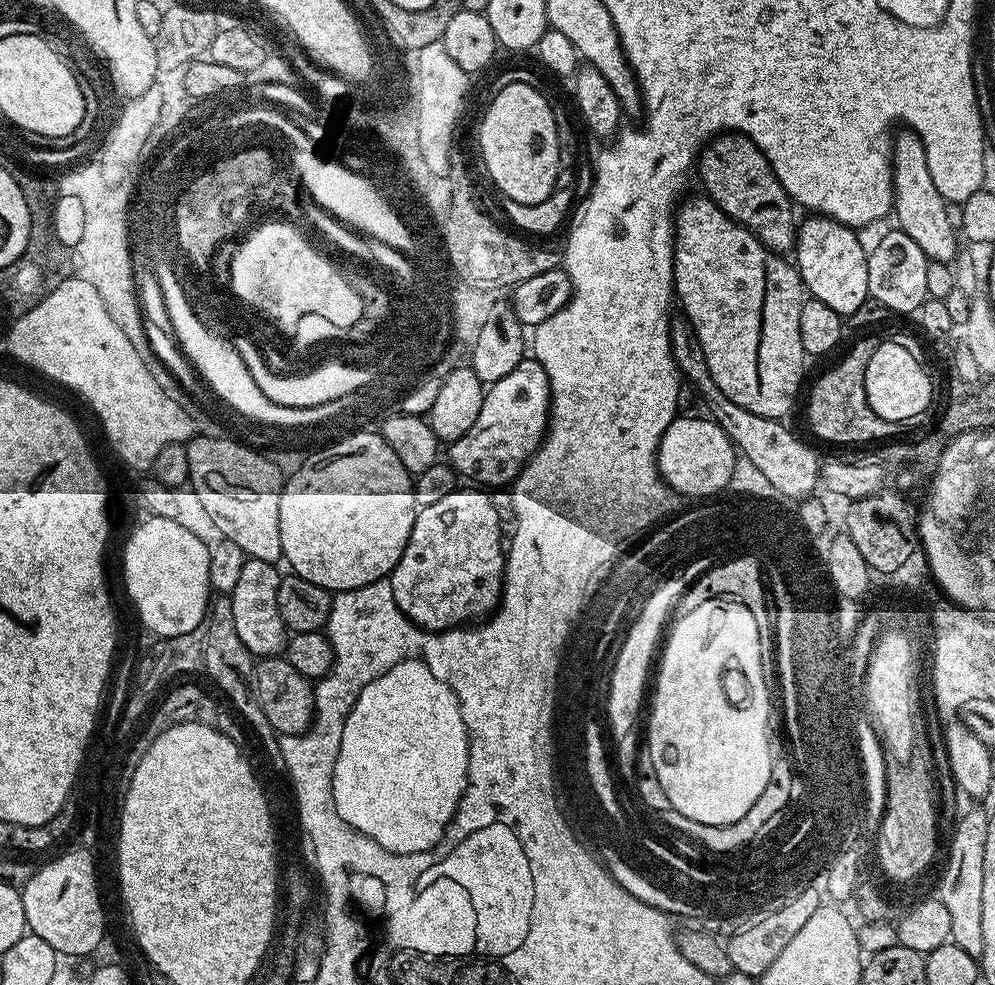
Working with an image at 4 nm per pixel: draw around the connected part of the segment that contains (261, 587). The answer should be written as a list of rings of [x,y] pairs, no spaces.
[[[245,559],[236,586],[228,598],[238,638],[256,658],[281,655],[286,648],[288,631],[277,606],[277,590],[282,579],[278,569],[276,564],[262,562],[261,559]]]

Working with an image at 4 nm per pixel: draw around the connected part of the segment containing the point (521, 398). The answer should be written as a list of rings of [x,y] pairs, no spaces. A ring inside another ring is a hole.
[[[534,358],[520,360],[506,378],[487,385],[482,410],[478,410],[474,426],[470,426],[462,438],[447,445],[447,463],[461,477],[469,476],[473,485],[488,490],[511,485],[544,440],[551,410],[552,391],[546,370]]]

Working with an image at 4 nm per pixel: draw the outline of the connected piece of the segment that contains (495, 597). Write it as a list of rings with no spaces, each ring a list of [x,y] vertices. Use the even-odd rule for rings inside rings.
[[[467,487],[417,511],[406,550],[390,573],[398,610],[425,632],[447,632],[450,628],[483,621],[496,611],[504,590],[506,544],[500,541],[500,512],[492,505],[487,491]]]

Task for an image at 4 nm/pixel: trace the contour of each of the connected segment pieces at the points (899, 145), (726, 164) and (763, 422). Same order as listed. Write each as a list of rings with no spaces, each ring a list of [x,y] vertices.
[[[911,130],[897,131],[892,142],[892,203],[894,217],[900,223],[897,224],[899,231],[914,238],[914,242],[918,242],[918,250],[922,250],[929,261],[937,260],[943,264],[955,261],[957,229],[952,228],[946,219],[946,201],[942,194],[938,194],[934,178],[930,178],[930,166],[926,166],[926,150],[920,135]]]
[[[723,133],[715,137],[701,149],[696,164],[707,199],[713,200],[731,220],[750,230],[771,252],[788,254],[795,249],[797,209],[782,182],[778,182],[769,160],[748,136]]]
[[[673,315],[669,321],[672,357],[680,370],[681,377],[687,383],[689,381],[704,400],[710,418],[722,426],[723,432],[737,446],[739,453],[766,476],[766,480],[774,486],[777,495],[796,498],[795,500],[811,495],[815,491],[813,489],[818,480],[820,481],[822,472],[821,463],[818,464],[818,458],[813,450],[796,438],[795,434],[785,427],[786,424],[783,421],[751,414],[750,411],[742,409],[742,406],[726,398],[722,390],[718,389],[718,384],[714,382],[713,375],[710,374],[701,344],[697,342],[692,325],[686,316],[676,315]]]

